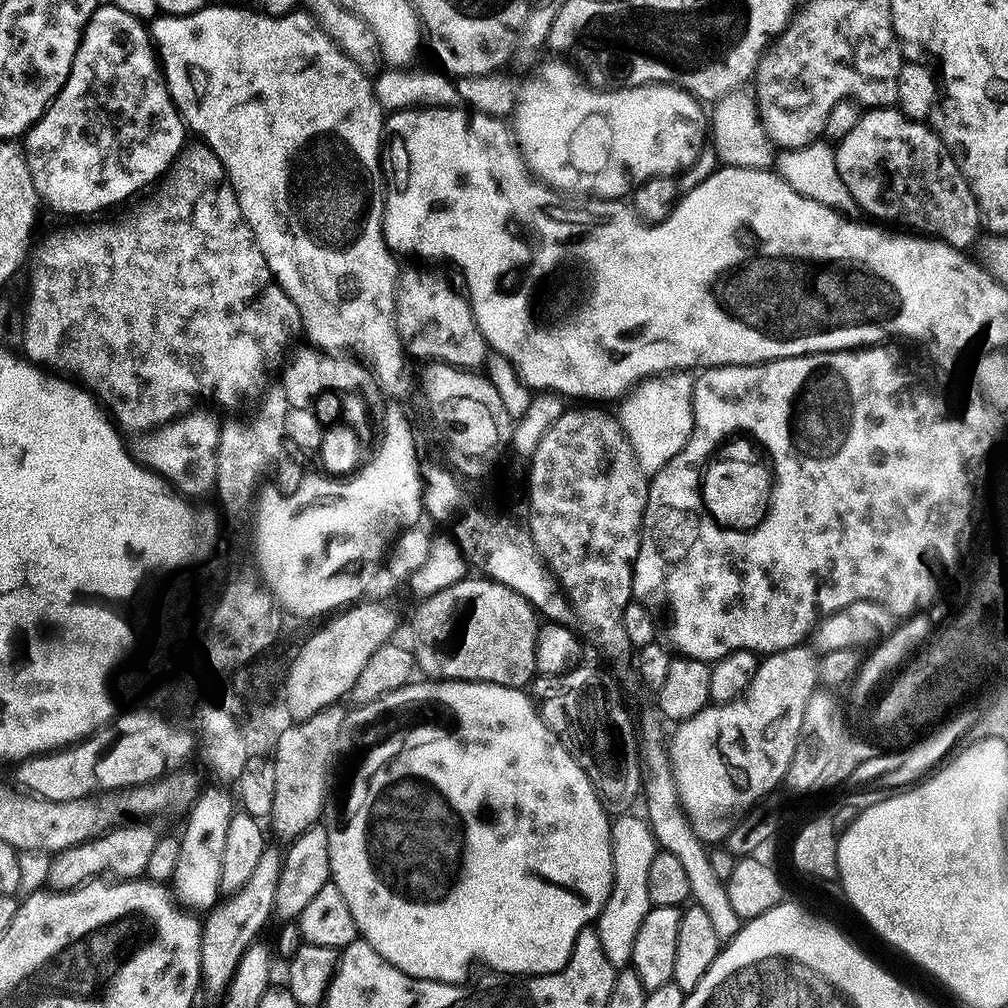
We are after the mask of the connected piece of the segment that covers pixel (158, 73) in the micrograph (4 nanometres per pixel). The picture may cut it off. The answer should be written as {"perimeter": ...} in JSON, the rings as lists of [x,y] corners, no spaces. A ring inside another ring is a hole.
{"perimeter":[[[108,2],[101,6],[94,14],[94,18],[90,20],[82,46],[78,50],[78,58],[74,58],[74,70],[70,70],[70,78],[62,94],[58,94],[56,101],[48,107],[48,113],[35,124],[27,136],[23,137],[22,147],[30,166],[30,178],[34,178],[34,190],[38,190],[41,201],[47,207],[49,204],[54,211],[61,212],[64,216],[96,216],[107,208],[118,207],[143,188],[150,187],[159,176],[167,177],[189,140],[188,125],[184,123],[180,111],[176,109],[176,103],[168,89],[168,80],[164,76],[158,49],[152,39],[149,25],[145,21],[134,18],[134,14],[126,14],[126,10],[118,10],[118,6]]]}

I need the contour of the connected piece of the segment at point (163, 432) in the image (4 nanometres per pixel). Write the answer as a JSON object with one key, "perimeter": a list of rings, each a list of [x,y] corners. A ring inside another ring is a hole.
{"perimeter":[[[201,410],[155,432],[143,433],[133,445],[133,459],[149,471],[161,475],[185,499],[195,500],[215,491],[218,476],[218,450],[220,449],[221,422]]]}

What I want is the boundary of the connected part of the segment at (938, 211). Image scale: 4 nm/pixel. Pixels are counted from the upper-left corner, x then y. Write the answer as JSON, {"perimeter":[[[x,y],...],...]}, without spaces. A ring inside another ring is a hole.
{"perimeter":[[[899,107],[865,111],[858,126],[854,126],[854,130],[850,130],[850,134],[846,134],[846,138],[839,141],[836,148],[836,169],[857,207],[862,212],[869,212],[873,221],[899,226],[909,233],[941,240],[961,250],[968,250],[976,239],[981,239],[980,207],[974,198],[970,182],[962,174],[952,152],[944,145],[944,140],[935,127],[906,118],[906,114]]]}

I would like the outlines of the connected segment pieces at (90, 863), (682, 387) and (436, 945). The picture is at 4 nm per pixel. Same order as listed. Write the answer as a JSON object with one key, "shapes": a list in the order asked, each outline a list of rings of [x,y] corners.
{"shapes":[[[[134,822],[130,828],[117,827],[115,830],[109,831],[107,834],[91,840],[88,844],[81,844],[79,848],[71,848],[60,853],[51,861],[49,866],[49,878],[47,887],[53,892],[70,892],[74,888],[86,884],[90,880],[97,878],[115,878],[120,882],[141,879],[147,873],[150,866],[150,858],[154,855],[154,846],[158,839],[158,832],[155,832],[148,822]]],[[[687,371],[670,372],[663,376],[651,376],[637,384],[619,405],[618,419],[634,446],[640,468],[645,476],[654,478],[690,442],[696,428],[694,422],[695,379]]],[[[433,680],[431,682],[413,682],[407,684],[402,690],[394,694],[386,694],[378,702],[370,702],[355,710],[349,711],[348,721],[344,727],[342,738],[338,742],[338,753],[342,754],[338,760],[338,767],[333,771],[332,783],[328,786],[328,807],[324,809],[323,827],[328,830],[330,838],[330,866],[332,867],[332,883],[342,890],[342,898],[346,898],[346,906],[350,906],[350,914],[354,914],[356,931],[363,940],[386,962],[390,962],[398,970],[402,970],[408,976],[419,980],[437,980],[443,984],[463,984],[469,979],[468,971],[472,968],[475,960],[481,960],[485,969],[496,974],[527,978],[530,976],[553,976],[560,972],[570,962],[574,954],[574,946],[578,942],[578,934],[582,930],[593,927],[604,913],[604,906],[607,904],[612,893],[612,879],[614,878],[614,854],[612,853],[612,826],[608,812],[604,808],[604,802],[594,790],[590,778],[586,778],[586,770],[574,762],[570,750],[562,746],[559,736],[550,730],[550,726],[540,716],[537,701],[527,691],[518,688],[507,688],[506,686],[494,686],[493,684],[471,684],[461,680]]]]}

